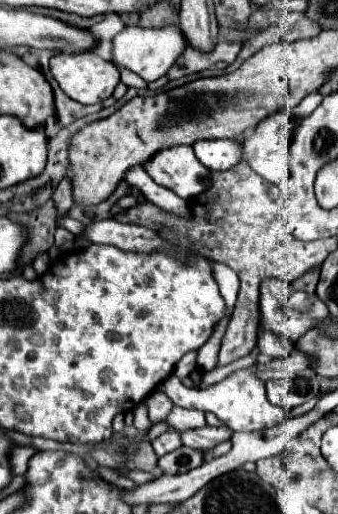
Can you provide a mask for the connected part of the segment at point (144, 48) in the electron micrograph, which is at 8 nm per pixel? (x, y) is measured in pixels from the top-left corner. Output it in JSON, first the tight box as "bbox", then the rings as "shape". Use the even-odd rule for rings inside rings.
{"bbox":[111,25,187,81],"shape":[[[131,25],[131,27],[125,27],[113,39],[113,59],[111,61],[135,71],[145,81],[155,81],[169,71],[169,67],[183,55],[185,49],[187,49],[187,39],[183,37],[183,31],[177,25],[165,25],[165,27]]]}

